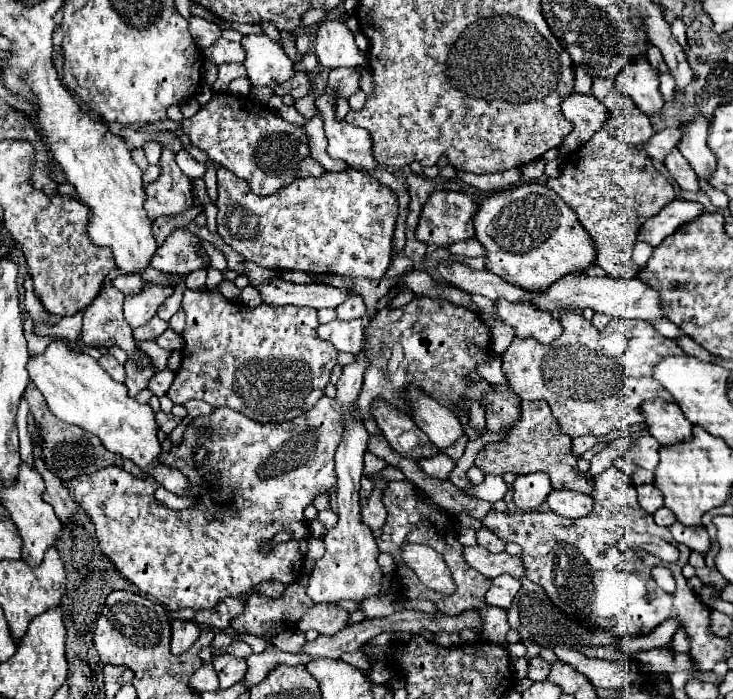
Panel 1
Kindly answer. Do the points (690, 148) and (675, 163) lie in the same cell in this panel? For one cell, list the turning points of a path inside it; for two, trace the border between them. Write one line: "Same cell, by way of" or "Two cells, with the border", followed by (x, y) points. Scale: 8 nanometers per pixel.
Two cells, with the border (677, 148), (686, 158), (686, 161), (690, 163), (699, 180)

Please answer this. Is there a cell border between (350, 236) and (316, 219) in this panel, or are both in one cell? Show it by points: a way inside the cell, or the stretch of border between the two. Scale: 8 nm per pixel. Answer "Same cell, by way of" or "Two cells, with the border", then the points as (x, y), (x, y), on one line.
Same cell, by way of (341, 226)

